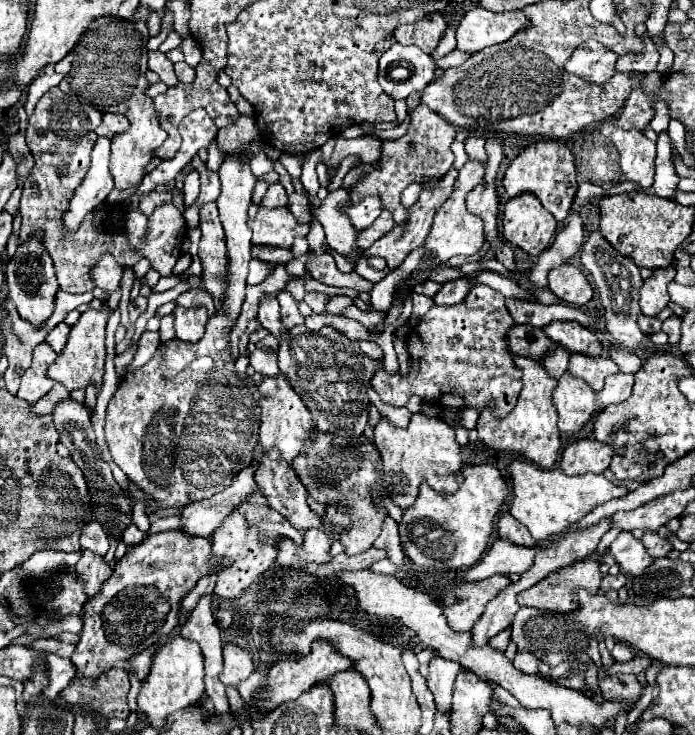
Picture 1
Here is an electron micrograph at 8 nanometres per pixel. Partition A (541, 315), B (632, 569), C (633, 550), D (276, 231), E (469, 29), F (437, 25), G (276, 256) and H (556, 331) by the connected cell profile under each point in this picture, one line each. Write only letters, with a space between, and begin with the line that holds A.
A
B C
D
E
F
G
H

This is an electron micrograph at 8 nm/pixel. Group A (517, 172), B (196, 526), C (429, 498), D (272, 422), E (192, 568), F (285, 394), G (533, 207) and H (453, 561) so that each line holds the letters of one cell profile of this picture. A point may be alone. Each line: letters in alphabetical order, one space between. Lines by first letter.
A
B
C H
D F
E
G

